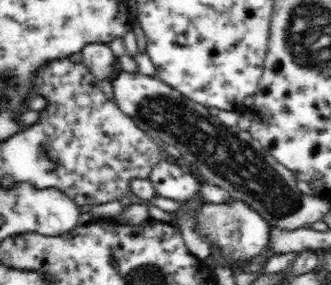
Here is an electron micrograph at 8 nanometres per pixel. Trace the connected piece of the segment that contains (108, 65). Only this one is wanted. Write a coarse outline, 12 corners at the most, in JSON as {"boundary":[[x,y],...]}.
{"boundary":[[107,44],[81,50],[85,66],[103,82],[113,80],[117,57]]}

